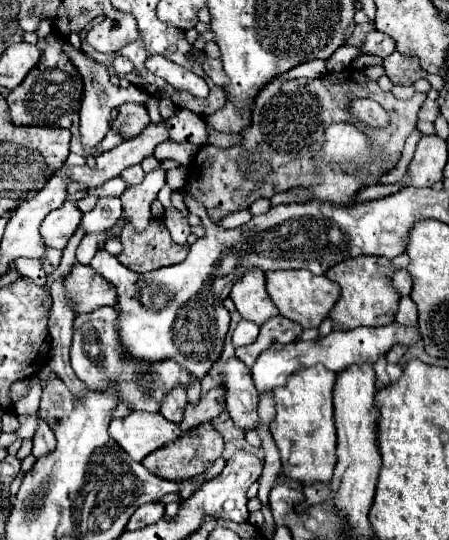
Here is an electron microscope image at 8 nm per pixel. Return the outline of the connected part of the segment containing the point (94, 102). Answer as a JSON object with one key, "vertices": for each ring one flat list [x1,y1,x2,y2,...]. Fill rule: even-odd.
{"vertices":[[64,42,64,48,66,48,66,54,70,56,70,60,74,62,74,66,80,70,82,80,84,80,84,100,82,100,82,108,80,108,80,134,82,134,82,144,90,148,90,146,102,142,102,138,106,136,106,130,109,129,111,122,112,108,116,108,124,102,146,104,148,94,146,94,146,90,136,88,132,84,128,88,112,86,108,80,108,68,104,64,96,64,82,50,74,50,68,42]]}

